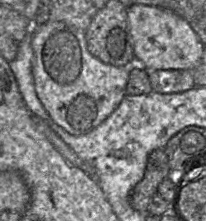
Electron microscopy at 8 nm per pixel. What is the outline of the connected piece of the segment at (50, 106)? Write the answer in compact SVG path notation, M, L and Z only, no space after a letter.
M47 21L31 30L32 73L36 94L52 120L72 135L84 135L99 126L126 95L131 67L115 67L94 57L87 49L85 31L62 21Z

